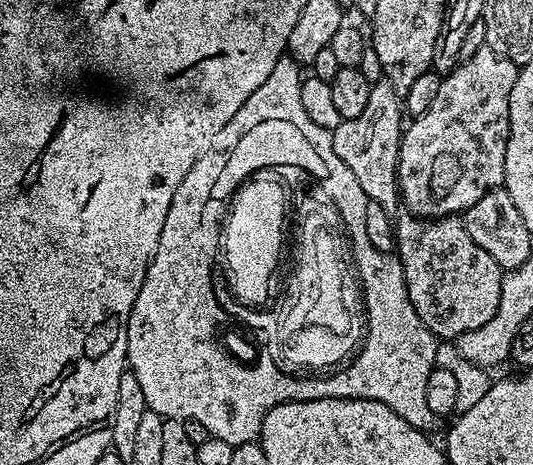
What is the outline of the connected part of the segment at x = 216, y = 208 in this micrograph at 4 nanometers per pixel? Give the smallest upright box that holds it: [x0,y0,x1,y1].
[127,55,439,447]

